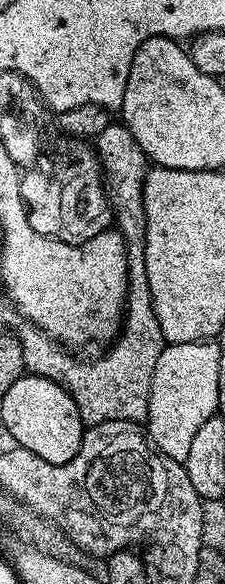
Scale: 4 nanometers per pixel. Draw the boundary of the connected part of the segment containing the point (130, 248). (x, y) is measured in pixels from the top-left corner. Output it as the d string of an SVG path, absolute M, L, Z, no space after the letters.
M111 122L96 138L98 159L102 161L102 170L106 181L106 190L110 197L113 219L117 231L126 239L126 255L131 261L140 262L144 258L144 238L146 237L146 215L142 205L142 183L146 181L148 159L142 152L125 124Z

